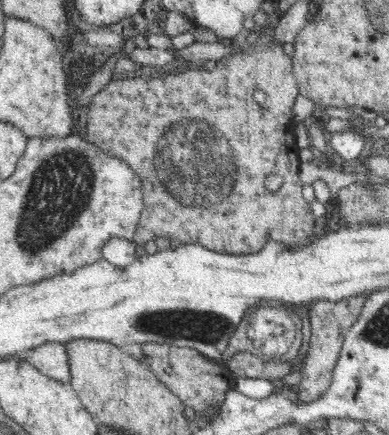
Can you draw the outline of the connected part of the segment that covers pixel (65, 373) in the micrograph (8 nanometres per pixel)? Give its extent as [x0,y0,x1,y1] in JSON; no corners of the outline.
[27,343,70,382]

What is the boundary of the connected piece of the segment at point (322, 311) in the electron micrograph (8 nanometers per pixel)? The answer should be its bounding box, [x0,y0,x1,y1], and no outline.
[296,293,368,406]

